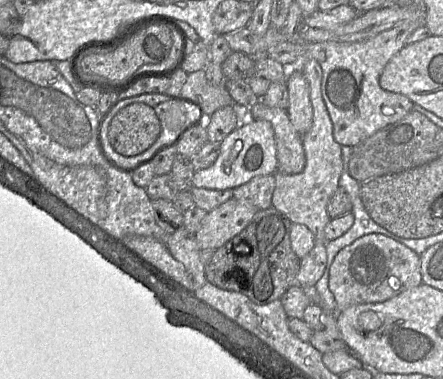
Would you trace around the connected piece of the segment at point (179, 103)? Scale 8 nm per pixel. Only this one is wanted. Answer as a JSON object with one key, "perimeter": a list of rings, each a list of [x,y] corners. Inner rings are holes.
{"perimeter":[[[141,94],[141,95],[117,102],[106,115],[101,117],[100,130],[99,130],[100,145],[103,153],[105,154],[105,156],[108,158],[110,162],[112,162],[118,168],[121,168],[127,171],[132,171],[139,165],[150,161],[160,149],[169,147],[170,144],[173,144],[175,141],[177,141],[177,139],[186,129],[188,129],[193,125],[196,125],[197,123],[200,122],[200,120],[202,120],[202,111],[198,105],[194,104],[191,101],[188,101],[182,98],[170,98],[166,94]],[[135,103],[143,103],[154,109],[161,123],[161,133],[158,139],[156,140],[156,142],[145,152],[137,156],[125,157],[125,156],[122,156],[121,154],[118,154],[110,145],[108,140],[108,127],[111,120],[120,109],[122,109],[128,104],[135,104]]]}

